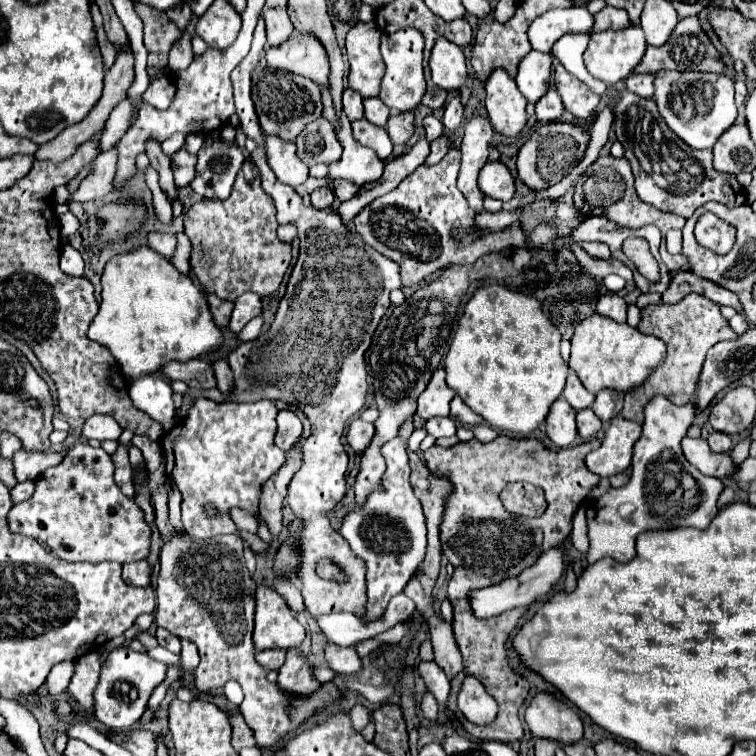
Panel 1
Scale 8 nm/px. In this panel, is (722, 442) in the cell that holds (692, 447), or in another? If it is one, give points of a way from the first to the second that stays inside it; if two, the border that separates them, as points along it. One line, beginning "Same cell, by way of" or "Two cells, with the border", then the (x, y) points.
Two cells, with the border (705, 435), (706, 441), (709, 443), (709, 446), (711, 447), (711, 450), (713, 452), (716, 452), (717, 454), (729, 453)

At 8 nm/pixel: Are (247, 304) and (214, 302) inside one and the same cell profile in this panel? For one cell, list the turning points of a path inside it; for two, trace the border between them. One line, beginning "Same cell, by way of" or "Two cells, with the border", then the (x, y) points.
Two cells, with the border (227, 327), (234, 308), (234, 301)

